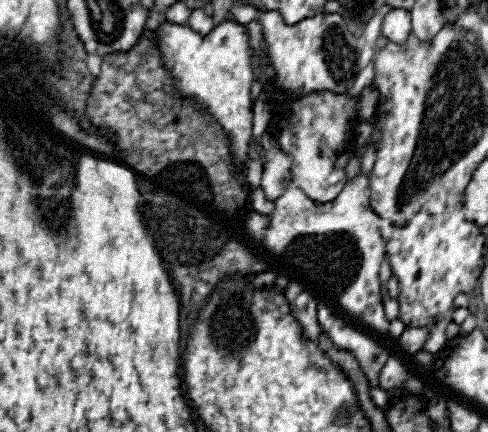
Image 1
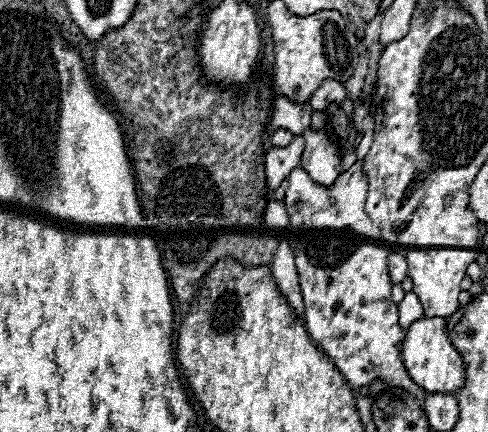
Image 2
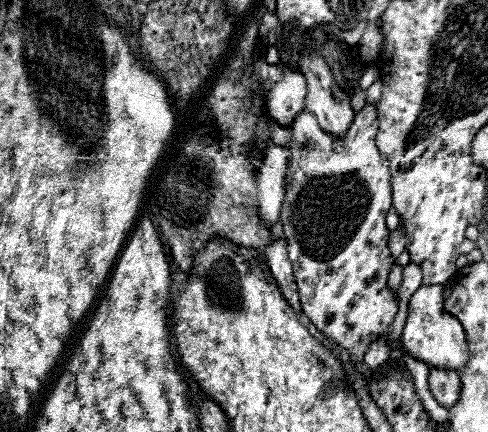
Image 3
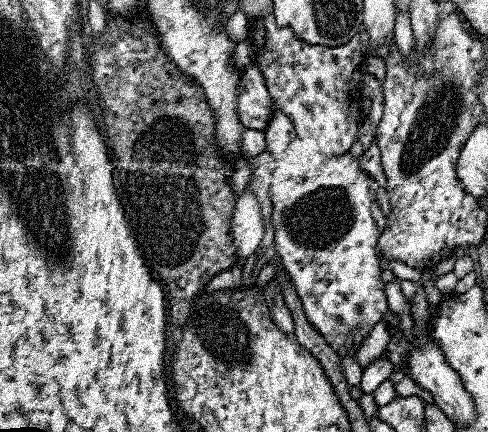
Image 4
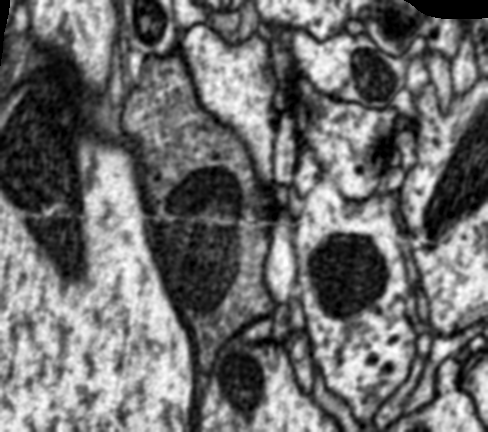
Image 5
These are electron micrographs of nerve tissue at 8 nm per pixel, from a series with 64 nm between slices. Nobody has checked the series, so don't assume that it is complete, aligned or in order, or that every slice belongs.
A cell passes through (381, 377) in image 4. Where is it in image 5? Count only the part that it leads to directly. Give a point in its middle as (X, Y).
(453, 417)

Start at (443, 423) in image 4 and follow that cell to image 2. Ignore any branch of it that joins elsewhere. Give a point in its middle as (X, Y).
(442, 410)

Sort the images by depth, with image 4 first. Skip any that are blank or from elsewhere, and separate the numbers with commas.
4, 5, 1, 3, 2

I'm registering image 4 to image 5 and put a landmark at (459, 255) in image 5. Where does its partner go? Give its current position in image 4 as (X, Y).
(429, 193)

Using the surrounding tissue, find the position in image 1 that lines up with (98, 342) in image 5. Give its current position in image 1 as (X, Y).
(97, 316)

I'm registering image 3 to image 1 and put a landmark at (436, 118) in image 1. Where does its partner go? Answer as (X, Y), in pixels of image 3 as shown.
(445, 82)

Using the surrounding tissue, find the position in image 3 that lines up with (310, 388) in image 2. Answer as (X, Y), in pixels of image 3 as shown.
(303, 363)

